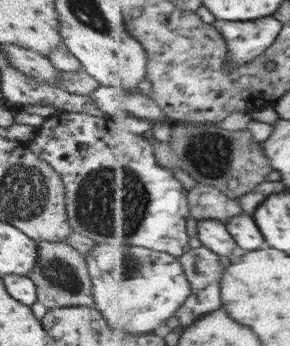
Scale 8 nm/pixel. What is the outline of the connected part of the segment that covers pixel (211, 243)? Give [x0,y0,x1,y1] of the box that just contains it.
[197,219,239,257]

